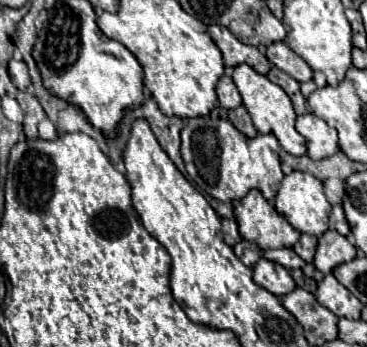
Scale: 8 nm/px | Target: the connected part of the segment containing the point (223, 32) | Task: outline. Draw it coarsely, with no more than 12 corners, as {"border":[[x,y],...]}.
{"border":[[209,26],[223,64],[249,64],[259,74],[271,62],[255,46],[239,42],[225,26]]}

